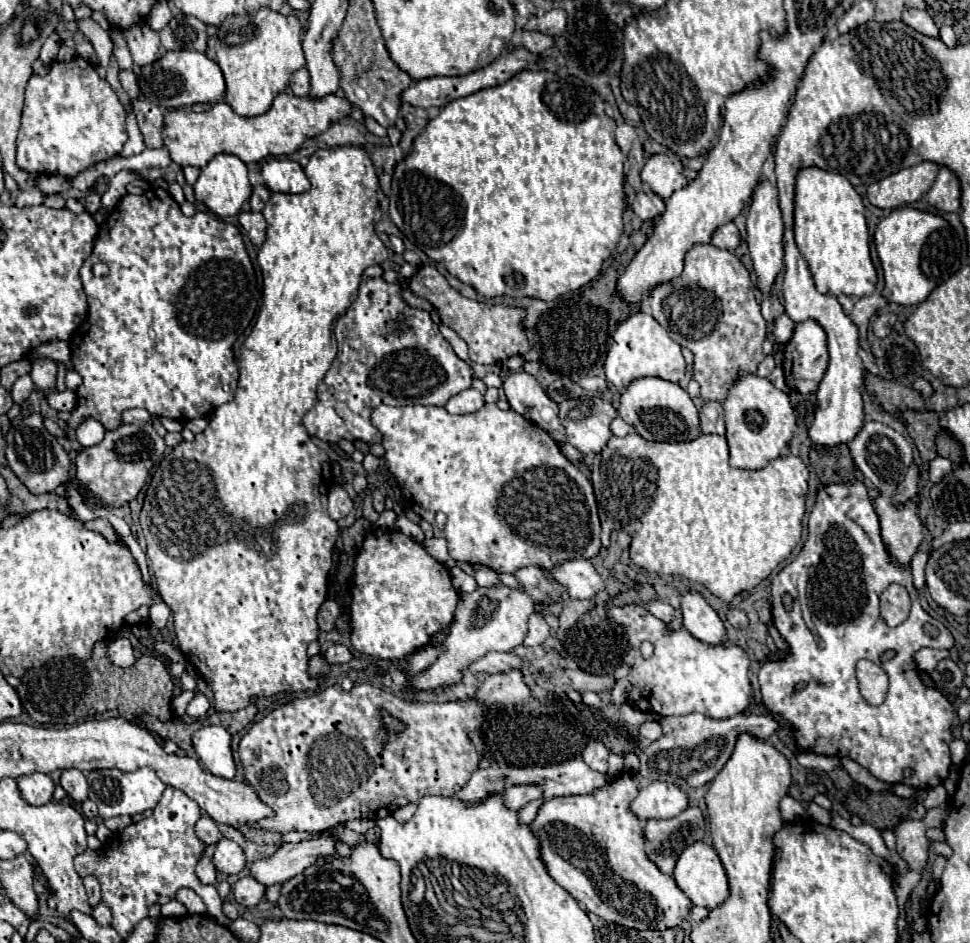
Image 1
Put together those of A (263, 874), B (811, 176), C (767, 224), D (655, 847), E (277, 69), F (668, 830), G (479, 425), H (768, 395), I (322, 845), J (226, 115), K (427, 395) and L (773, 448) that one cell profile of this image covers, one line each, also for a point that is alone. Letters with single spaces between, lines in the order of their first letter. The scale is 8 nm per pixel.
A I
B
C
D F
E
G
H L
J
K

